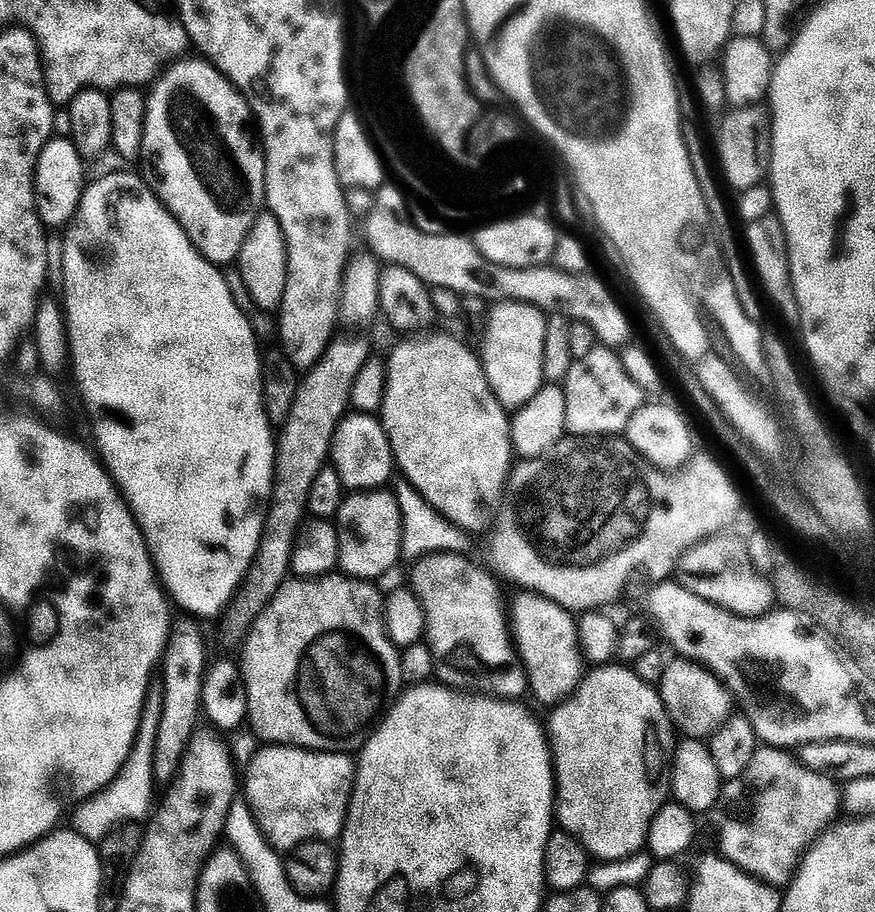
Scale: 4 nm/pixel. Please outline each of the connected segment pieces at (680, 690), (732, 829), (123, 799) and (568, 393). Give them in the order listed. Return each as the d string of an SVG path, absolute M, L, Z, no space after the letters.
M691 658L673 659L670 670L666 670L666 678L662 678L658 685L658 691L673 725L685 737L694 740L711 738L734 715L734 696L728 685L712 669Z
M771 746L757 747L750 766L737 780L727 781L722 788L722 800L728 803L728 817L720 828L720 848L724 859L749 872L757 880L773 886L784 886L791 881L802 857L808 849L833 827L836 815L842 812L842 788L828 776L807 768L795 760L791 751Z
M156 686L151 689L150 695L144 702L144 711L141 726L136 732L132 750L121 769L111 784L101 789L93 797L83 801L76 809L73 831L86 839L99 842L108 836L115 827L125 823L139 820L150 806L152 790L156 788L153 774L154 750L157 748L157 734L161 727L162 705L164 704L163 687Z
M597 346L590 354L581 360L573 359L569 374L562 381L564 397L566 398L566 418L568 428L580 436L614 436L627 429L630 418L646 402L646 393L626 374L624 361L611 348Z

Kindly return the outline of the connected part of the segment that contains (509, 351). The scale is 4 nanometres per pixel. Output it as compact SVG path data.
M517 300L493 304L496 305L488 316L478 355L484 366L484 377L498 402L505 410L515 410L528 402L546 383L543 346L546 342L547 319L535 304L524 304Z

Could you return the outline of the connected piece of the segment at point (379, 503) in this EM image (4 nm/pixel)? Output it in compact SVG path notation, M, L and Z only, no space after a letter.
M365 490L362 492L352 492L345 495L344 504L340 508L340 513L336 515L334 521L338 542L340 543L340 562L338 565L341 573L347 574L358 580L369 582L379 581L379 576L384 576L399 560L402 560L402 514L396 501L395 495L388 490Z

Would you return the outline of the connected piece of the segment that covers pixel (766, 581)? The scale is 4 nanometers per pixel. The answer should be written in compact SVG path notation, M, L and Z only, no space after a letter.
M732 534L701 540L681 558L678 572L684 575L682 583L698 598L717 604L735 616L767 616L777 603L771 579L752 564L747 543L728 535Z

